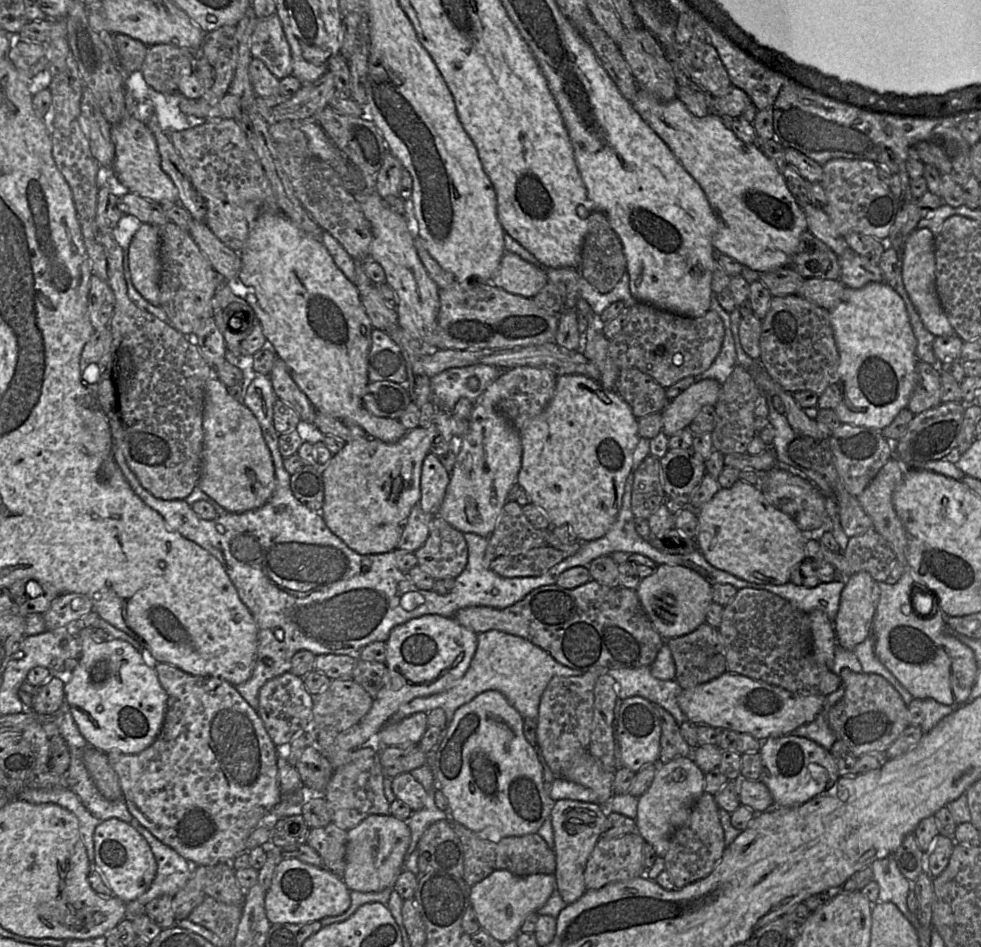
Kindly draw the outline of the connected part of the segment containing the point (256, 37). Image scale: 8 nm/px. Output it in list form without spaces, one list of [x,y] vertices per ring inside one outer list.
[[[276,13],[256,19],[251,36],[250,53],[252,58],[261,60],[279,80],[292,75],[291,49],[284,34],[281,21]]]

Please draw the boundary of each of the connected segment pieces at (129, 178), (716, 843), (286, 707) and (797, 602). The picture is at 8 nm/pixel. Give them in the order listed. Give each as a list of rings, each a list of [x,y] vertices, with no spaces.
[[[127,113],[120,122],[111,125],[110,132],[115,145],[115,157],[111,169],[124,188],[158,204],[177,203],[177,188],[161,168],[161,157],[157,142],[150,129]]]
[[[704,792],[686,822],[671,837],[669,849],[663,859],[665,870],[677,889],[707,877],[720,861],[726,846],[718,809],[714,796]]]
[[[286,672],[268,680],[259,690],[257,713],[264,727],[277,747],[286,747],[313,719],[312,695],[307,691],[301,677]]]
[[[843,582],[821,583],[815,588],[805,588],[793,583],[784,585],[756,584],[756,590],[765,590],[785,600],[792,606],[809,614],[813,610],[823,611],[833,622],[838,609],[841,592],[844,588]]]

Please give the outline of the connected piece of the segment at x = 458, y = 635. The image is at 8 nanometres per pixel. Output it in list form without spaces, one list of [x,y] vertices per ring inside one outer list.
[[[423,615],[395,626],[385,643],[385,683],[369,712],[356,725],[337,734],[335,743],[341,749],[355,750],[362,745],[370,745],[400,706],[418,697],[441,693],[457,684],[475,654],[477,634],[460,625],[453,617]]]

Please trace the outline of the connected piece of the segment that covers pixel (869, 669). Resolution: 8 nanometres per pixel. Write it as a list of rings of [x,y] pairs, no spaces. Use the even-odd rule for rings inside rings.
[[[872,635],[868,636],[862,643],[858,644],[854,648],[853,652],[862,666],[862,673],[877,674],[882,676],[900,694],[907,706],[911,703],[914,697],[876,656],[875,641]]]

